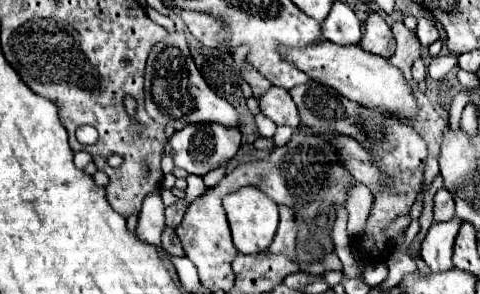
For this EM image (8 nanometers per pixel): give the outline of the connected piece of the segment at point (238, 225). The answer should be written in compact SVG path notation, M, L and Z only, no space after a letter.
M245 186L245 188L225 196L223 198L223 208L227 212L233 244L241 254L259 254L259 252L269 248L269 244L273 242L273 236L277 232L277 222L279 222L279 210L277 210L275 202L271 202L257 188Z

